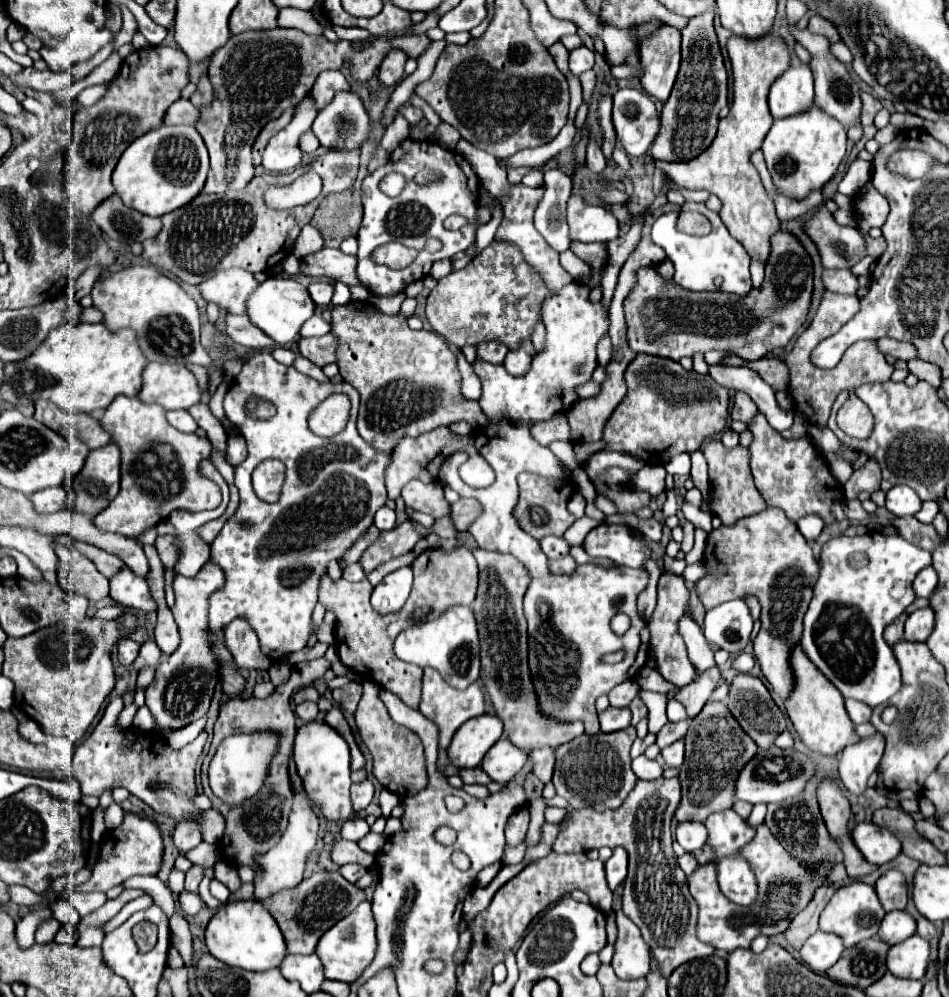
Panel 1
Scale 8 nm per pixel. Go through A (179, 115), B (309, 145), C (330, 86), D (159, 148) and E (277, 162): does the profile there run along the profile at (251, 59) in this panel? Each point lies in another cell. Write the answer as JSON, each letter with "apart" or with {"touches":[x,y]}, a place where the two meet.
{"A":{"touches":[198,117]},"B":"apart","C":{"touches":[318,76]},"D":{"touches":[207,154]},"E":{"touches":[301,100]}}

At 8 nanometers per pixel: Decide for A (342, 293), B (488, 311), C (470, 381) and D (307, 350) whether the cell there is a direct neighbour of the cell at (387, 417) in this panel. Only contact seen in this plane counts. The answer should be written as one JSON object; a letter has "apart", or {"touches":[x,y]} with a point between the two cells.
{"A":{"touches":[343,304]},"B":{"touches":[441,336]},"C":{"touches":[461,383]},"D":{"touches":[337,345]}}

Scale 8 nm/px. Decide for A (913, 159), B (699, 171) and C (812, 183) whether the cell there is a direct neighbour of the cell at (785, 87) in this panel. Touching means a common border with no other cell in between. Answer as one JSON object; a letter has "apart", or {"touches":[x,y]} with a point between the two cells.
{"A":"apart","B":{"touches":[768,92]},"C":{"touches":[793,113]}}

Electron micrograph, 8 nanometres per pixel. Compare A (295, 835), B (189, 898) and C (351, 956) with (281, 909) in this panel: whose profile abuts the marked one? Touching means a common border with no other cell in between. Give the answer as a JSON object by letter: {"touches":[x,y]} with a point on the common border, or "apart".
{"A":{"touches":[284,888]},"B":"apart","C":{"touches":[336,923]}}

